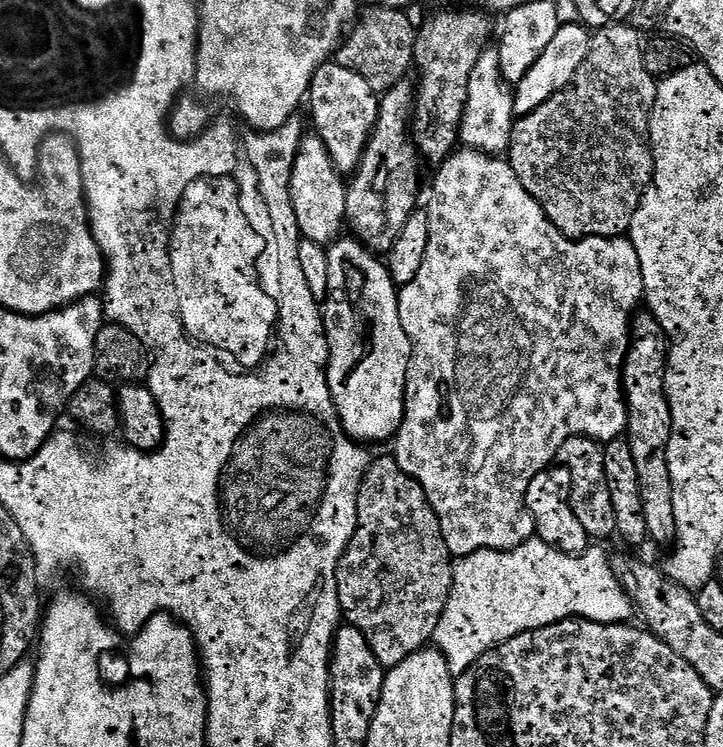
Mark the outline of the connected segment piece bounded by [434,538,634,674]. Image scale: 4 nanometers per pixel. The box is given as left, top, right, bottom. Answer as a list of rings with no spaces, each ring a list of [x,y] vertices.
[[[533,538],[522,546],[511,548],[509,552],[475,552],[461,556],[452,570],[452,592],[448,595],[448,605],[438,622],[434,644],[447,657],[453,673],[464,674],[487,654],[491,648],[506,643],[523,632],[542,626],[556,624],[560,620],[583,618],[603,624],[623,624],[634,616],[634,600],[629,589],[620,585],[612,564],[600,552],[589,550],[579,554],[559,552],[551,548],[545,540]]]

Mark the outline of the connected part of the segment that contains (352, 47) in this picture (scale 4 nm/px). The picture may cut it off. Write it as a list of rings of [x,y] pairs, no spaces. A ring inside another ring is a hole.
[[[377,7],[375,11],[368,17],[365,15],[347,33],[334,60],[335,63],[362,74],[362,78],[366,78],[366,82],[370,82],[370,86],[377,94],[383,94],[389,92],[398,82],[405,80],[409,75],[408,71],[413,71],[418,28],[415,23],[412,25],[407,11],[381,7]]]

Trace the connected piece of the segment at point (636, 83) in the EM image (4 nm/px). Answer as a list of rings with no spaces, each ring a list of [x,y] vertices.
[[[621,22],[611,24],[605,28],[595,29],[591,33],[592,41],[590,50],[586,54],[586,62],[578,66],[578,74],[569,84],[558,94],[554,94],[538,110],[531,112],[529,116],[521,116],[512,126],[512,146],[510,149],[510,163],[513,170],[518,174],[522,186],[536,199],[542,206],[542,210],[550,218],[550,222],[558,229],[562,235],[570,236],[574,240],[584,240],[587,236],[606,236],[609,238],[620,238],[632,227],[632,219],[640,205],[640,199],[644,196],[652,182],[652,175],[656,169],[656,163],[652,157],[652,142],[648,135],[650,122],[652,121],[652,111],[656,101],[657,77],[652,75],[652,71],[646,66],[646,40],[643,40],[641,29],[632,27],[631,23]]]

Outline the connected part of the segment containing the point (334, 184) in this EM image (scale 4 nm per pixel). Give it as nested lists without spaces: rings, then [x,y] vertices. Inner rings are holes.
[[[307,135],[300,143],[300,155],[292,173],[292,205],[300,235],[304,240],[313,240],[315,244],[331,246],[341,239],[343,228],[346,228],[348,211],[348,189],[345,177],[319,135]]]

